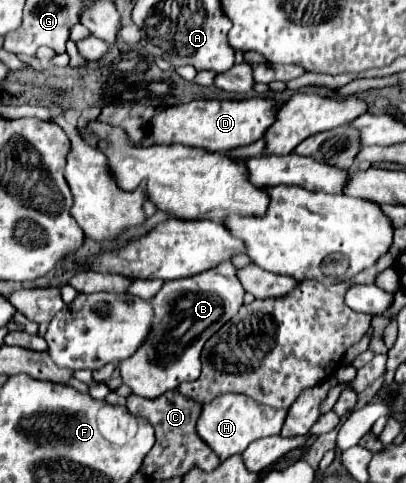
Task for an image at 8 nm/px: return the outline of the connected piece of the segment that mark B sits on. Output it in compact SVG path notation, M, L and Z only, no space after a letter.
M222 263L200 275L166 281L154 299L154 325L144 345L126 361L120 363L124 385L136 395L158 397L168 389L176 389L182 381L194 381L200 377L200 351L204 343L230 321L244 303L244 287L236 277L238 269L232 263Z

